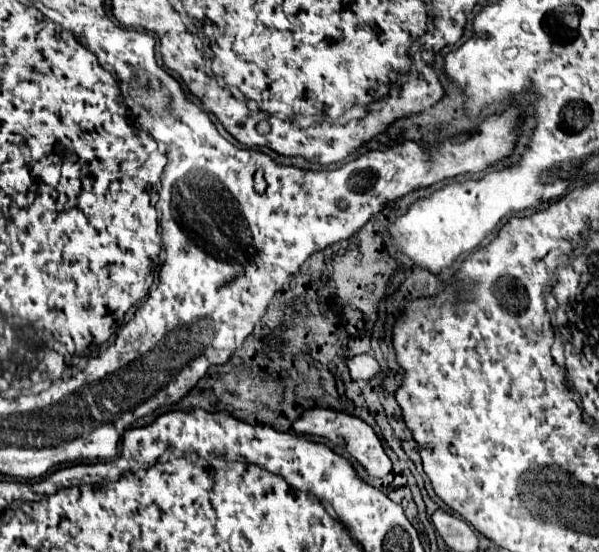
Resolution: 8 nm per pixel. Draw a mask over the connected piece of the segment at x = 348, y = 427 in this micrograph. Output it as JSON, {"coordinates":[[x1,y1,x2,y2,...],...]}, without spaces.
{"coordinates":[[313,408,309,412,305,412,299,420,293,422,293,430,299,436,321,436,327,438,329,442,333,442,335,446,343,448,345,452,349,452,365,470,369,476,375,478,385,478,387,474,391,474,391,460,385,454,381,440,377,438,377,434,373,432,373,428,369,424,365,424,363,420,343,414,343,412,335,412,335,410,325,410,325,408]]}

